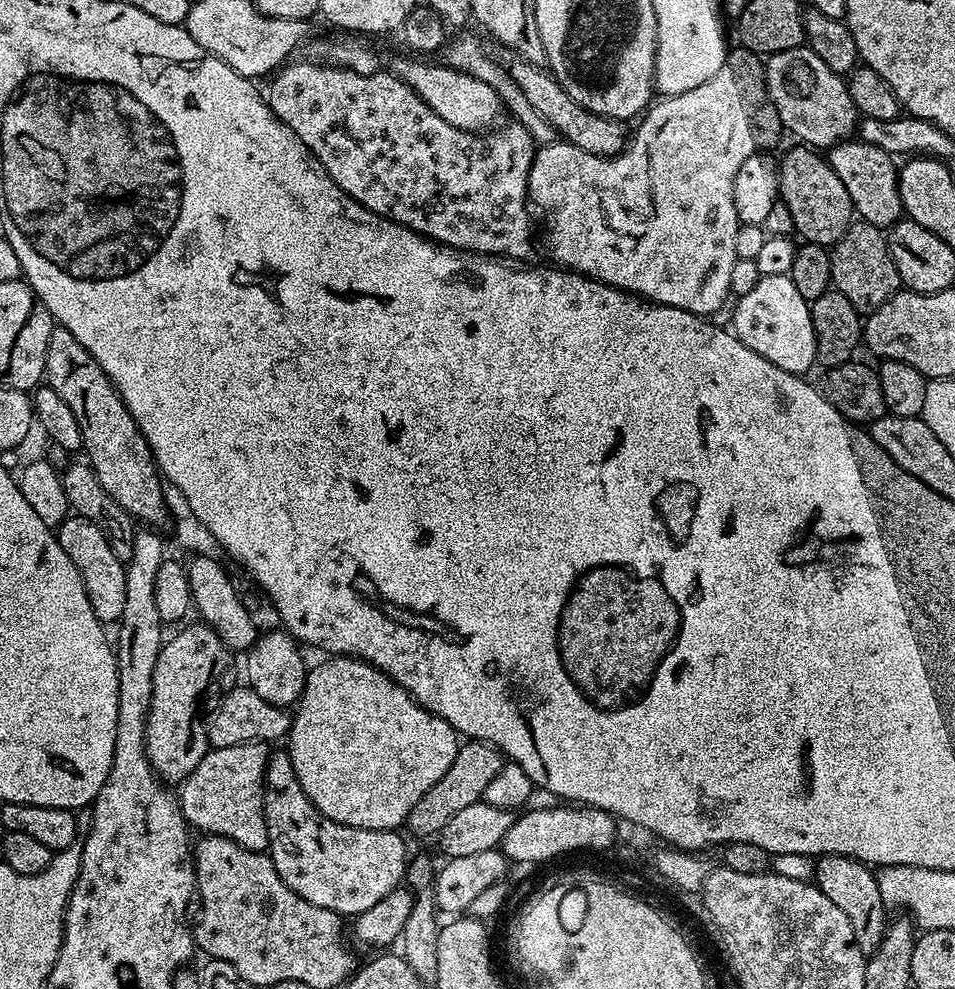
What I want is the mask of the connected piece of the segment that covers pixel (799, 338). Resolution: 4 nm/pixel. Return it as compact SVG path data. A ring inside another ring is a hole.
M791 275L761 276L758 286L736 302L731 331L754 354L762 354L766 362L774 362L782 370L804 376L816 359L816 335L810 302L798 294Z

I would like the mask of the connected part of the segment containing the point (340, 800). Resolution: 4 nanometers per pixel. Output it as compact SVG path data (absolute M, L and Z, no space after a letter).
M332 656L324 658L317 668L309 667L307 669L304 689L294 708L292 729L289 730L286 737L286 751L306 798L310 798L310 802L314 802L316 809L326 818L351 828L391 832L399 829L407 821L410 810L414 810L414 805L418 803L418 798L422 798L422 794L426 794L426 790L430 790L430 786L434 786L434 782L438 782L438 778L442 778L446 774L446 770L450 770L461 743L461 737L452 729L450 722L446 722L433 712L427 712L408 691L402 686L398 686L398 682L391 680L382 670L378 670L372 664L367 664L365 660L356 659L355 656Z

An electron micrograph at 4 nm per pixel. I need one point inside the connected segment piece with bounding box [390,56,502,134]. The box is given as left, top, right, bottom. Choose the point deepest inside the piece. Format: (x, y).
(470, 105)

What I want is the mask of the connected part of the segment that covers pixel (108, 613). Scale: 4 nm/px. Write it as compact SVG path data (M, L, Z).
M69 514L55 529L56 538L62 550L70 557L70 562L78 566L78 574L82 574L82 586L86 586L86 598L90 598L90 606L94 606L94 614L102 622L119 621L126 603L125 561L117 558L106 534L94 526L85 516Z

